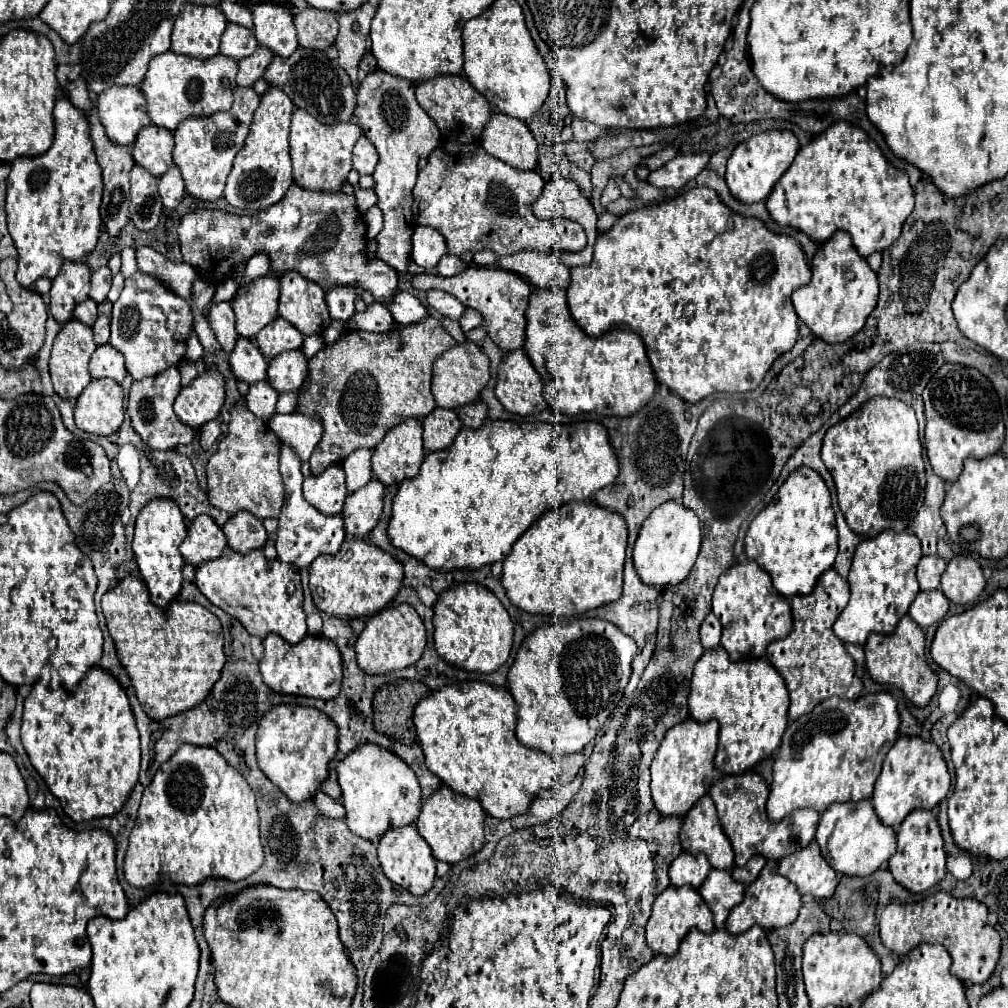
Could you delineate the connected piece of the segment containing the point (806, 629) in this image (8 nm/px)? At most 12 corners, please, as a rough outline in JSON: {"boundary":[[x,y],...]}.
{"boundary":[[827,570],[791,600],[793,632],[767,660],[789,688],[789,720],[863,682],[833,622],[849,584]]}

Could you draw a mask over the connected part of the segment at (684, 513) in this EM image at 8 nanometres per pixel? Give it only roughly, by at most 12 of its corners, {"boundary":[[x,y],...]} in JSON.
{"boundary":[[653,510],[633,550],[641,582],[675,586],[701,548],[697,514]]}

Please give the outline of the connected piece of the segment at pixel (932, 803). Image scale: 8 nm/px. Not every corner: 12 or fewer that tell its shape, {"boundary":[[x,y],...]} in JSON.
{"boundary":[[901,736],[871,802],[897,828],[935,808],[951,776],[937,744]]}

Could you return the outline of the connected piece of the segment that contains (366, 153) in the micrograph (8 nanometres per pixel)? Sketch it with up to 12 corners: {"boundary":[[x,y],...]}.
{"boundary":[[361,136],[353,148],[353,168],[373,174],[377,160],[375,146]]}

